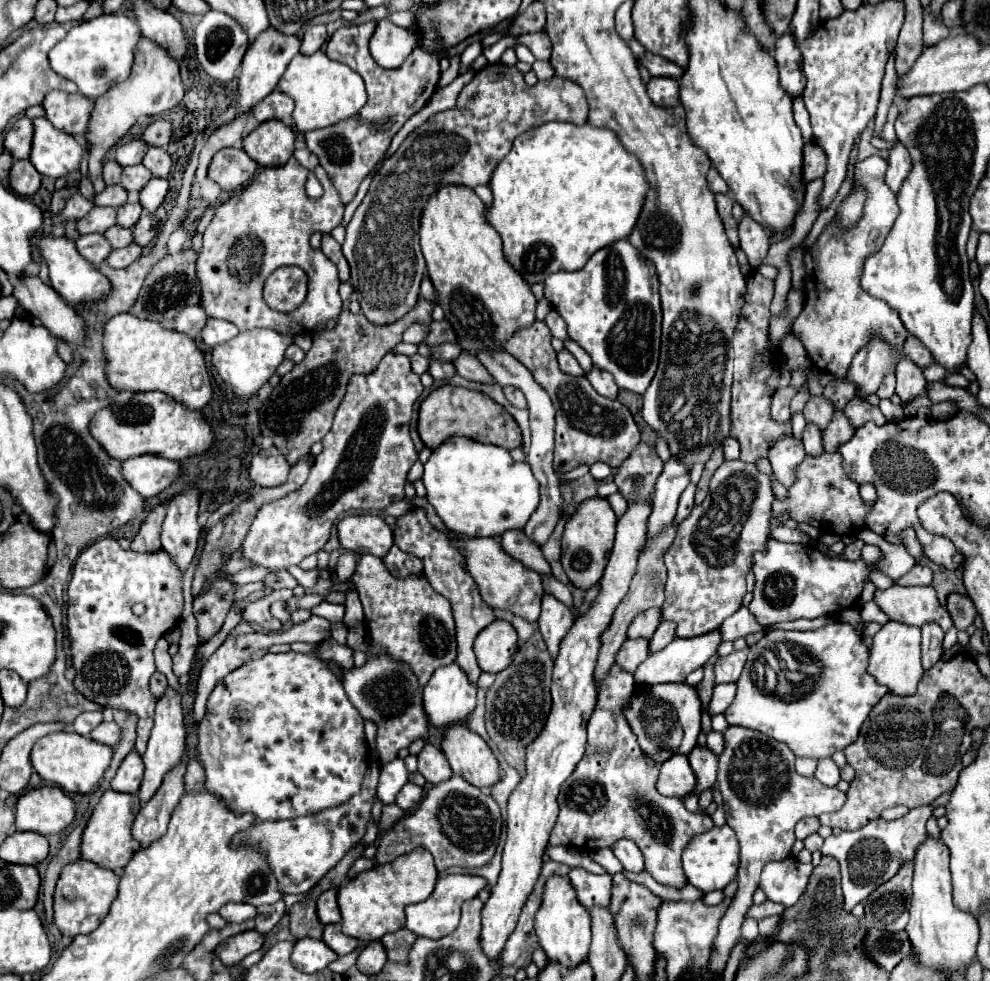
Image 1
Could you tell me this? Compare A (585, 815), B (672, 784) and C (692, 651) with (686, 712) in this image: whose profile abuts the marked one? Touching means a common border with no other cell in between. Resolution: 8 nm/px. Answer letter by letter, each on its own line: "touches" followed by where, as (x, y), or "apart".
A: touches (633, 732)
B: touches (671, 756)
C: touches (659, 683)

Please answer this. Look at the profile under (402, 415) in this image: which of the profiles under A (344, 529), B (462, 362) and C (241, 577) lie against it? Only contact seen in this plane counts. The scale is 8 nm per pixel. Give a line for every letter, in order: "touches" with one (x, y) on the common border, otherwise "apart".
A: touches (370, 511)
B: apart
C: touches (264, 568)

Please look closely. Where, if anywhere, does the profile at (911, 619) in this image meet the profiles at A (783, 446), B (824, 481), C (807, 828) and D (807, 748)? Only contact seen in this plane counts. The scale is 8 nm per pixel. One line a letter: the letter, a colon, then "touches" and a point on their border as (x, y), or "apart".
A: apart
B: apart
C: apart
D: apart

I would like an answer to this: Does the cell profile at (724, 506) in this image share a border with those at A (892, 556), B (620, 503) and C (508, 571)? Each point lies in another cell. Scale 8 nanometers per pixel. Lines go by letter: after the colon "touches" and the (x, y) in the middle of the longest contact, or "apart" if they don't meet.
A: touches (758, 550)
B: apart
C: apart

